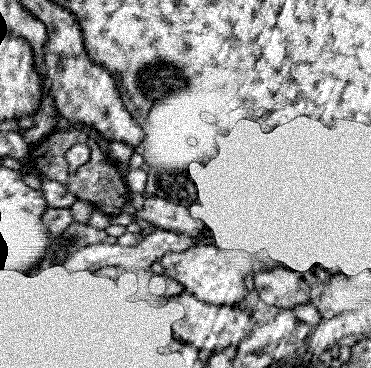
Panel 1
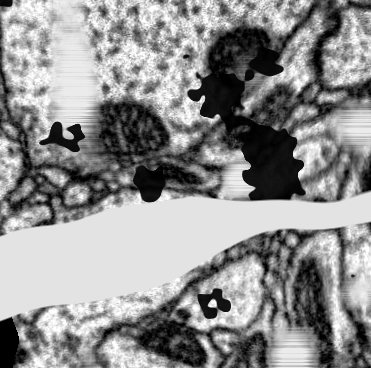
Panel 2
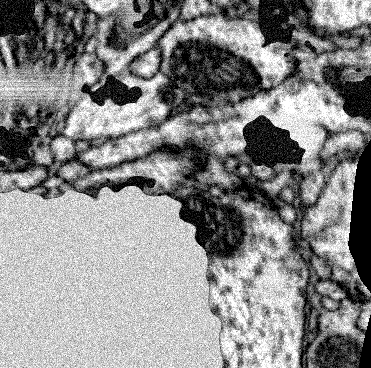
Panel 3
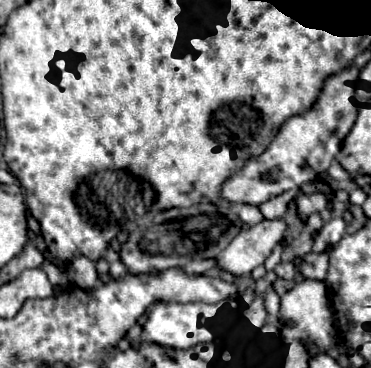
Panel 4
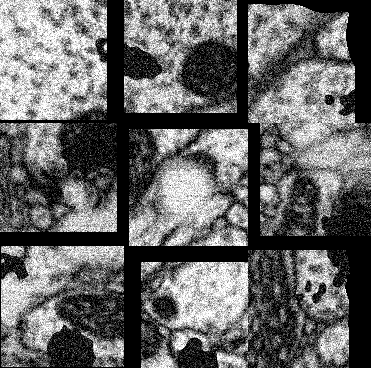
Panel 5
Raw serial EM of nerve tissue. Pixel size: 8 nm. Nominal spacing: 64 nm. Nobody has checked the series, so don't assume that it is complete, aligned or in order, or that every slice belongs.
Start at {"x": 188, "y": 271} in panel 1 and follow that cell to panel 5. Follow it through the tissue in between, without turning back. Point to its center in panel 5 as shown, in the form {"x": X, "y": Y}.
{"x": 207, "y": 293}

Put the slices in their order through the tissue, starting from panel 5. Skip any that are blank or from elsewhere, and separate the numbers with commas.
5, 3, 2, 4, 1

